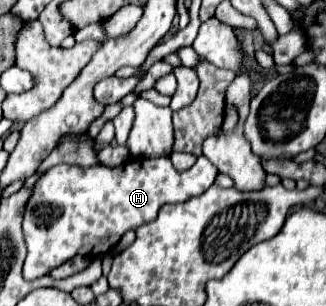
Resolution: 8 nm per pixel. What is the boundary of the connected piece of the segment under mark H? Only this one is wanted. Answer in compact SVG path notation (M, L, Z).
M169 157L131 159L119 167L51 167L35 183L35 191L25 209L23 233L29 253L23 277L43 277L75 255L97 257L111 251L123 233L153 221L159 209L167 203L183 203L205 193L215 183L217 175L217 167L205 157L199 157L197 163L183 173L171 165Z

